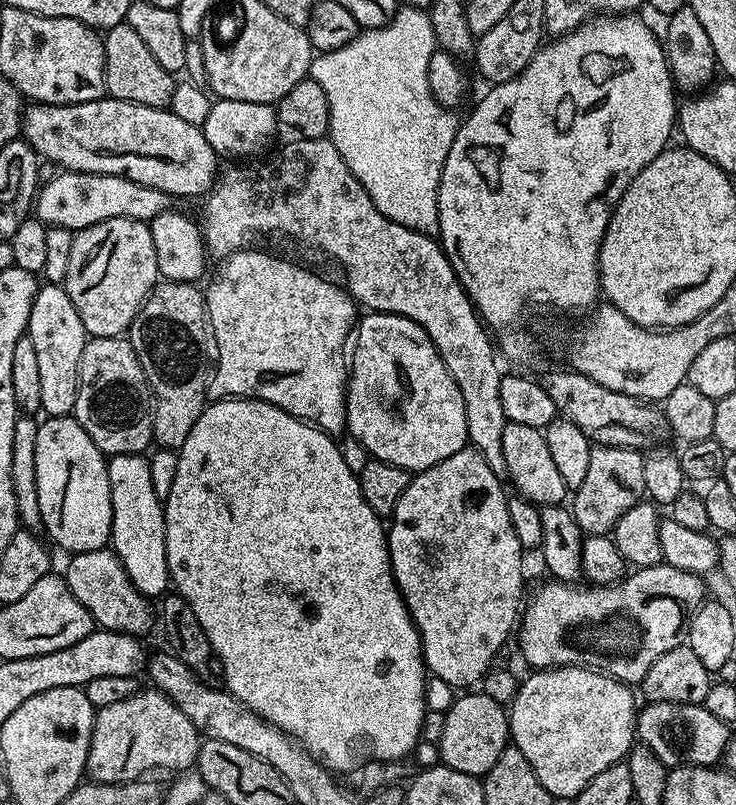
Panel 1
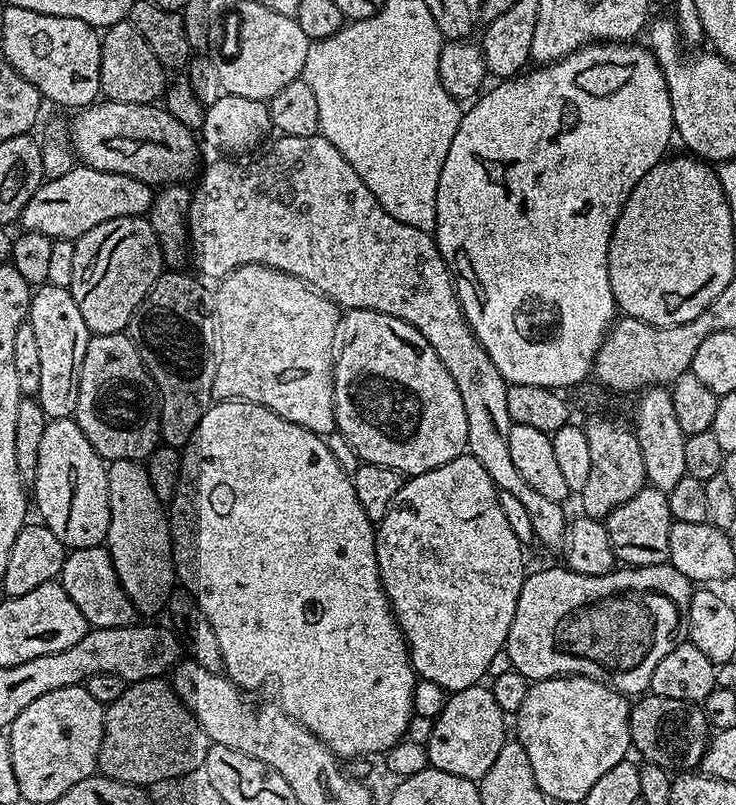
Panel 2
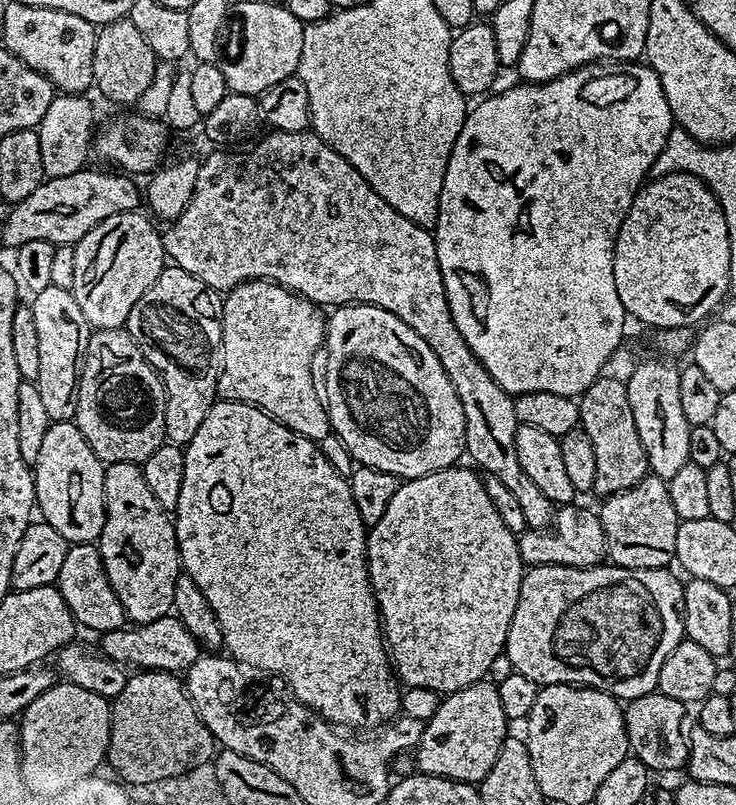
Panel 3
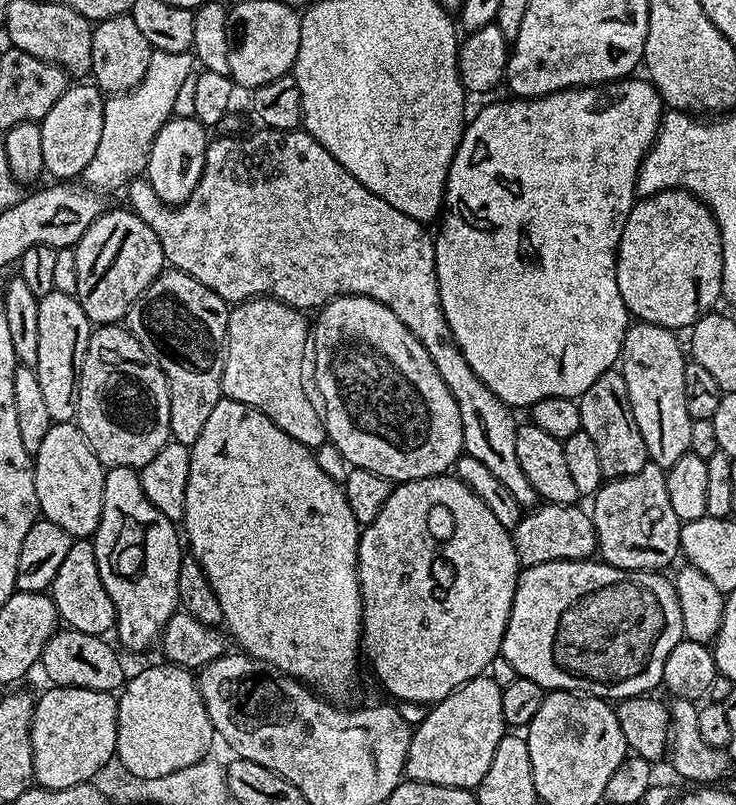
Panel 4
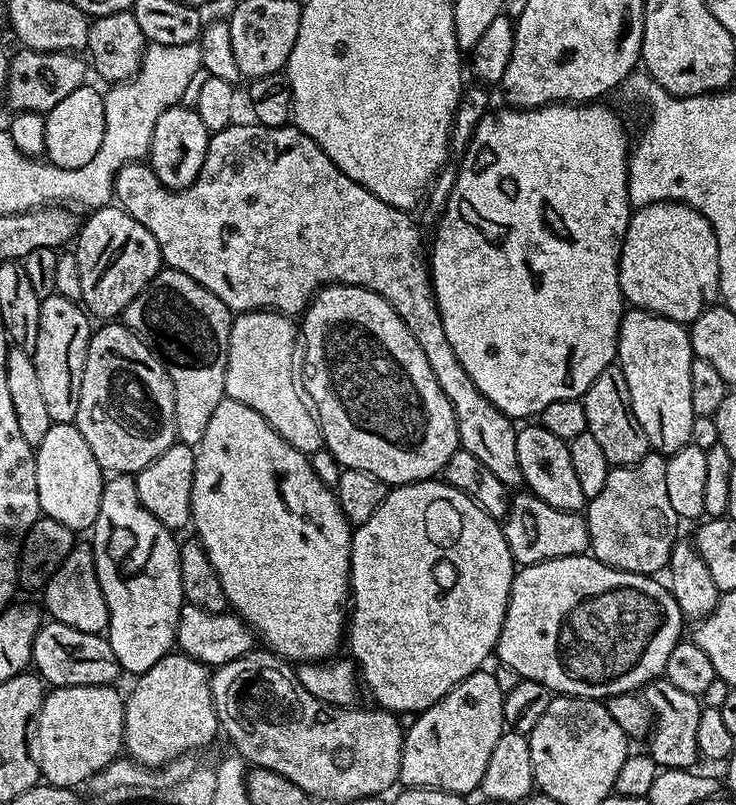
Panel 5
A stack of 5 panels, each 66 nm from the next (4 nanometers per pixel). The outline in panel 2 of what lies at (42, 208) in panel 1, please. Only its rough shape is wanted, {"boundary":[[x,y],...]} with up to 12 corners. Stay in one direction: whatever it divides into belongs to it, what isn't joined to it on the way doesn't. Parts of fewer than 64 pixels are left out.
{"boundary":[[75,166],[26,202],[23,231],[77,241],[144,216],[153,185]]}

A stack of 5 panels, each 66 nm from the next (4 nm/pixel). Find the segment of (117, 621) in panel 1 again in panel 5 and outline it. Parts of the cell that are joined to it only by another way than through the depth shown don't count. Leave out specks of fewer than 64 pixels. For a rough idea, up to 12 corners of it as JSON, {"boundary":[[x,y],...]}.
{"boundary":[[77,542],[42,589],[59,624],[103,633],[108,607],[91,543]]}

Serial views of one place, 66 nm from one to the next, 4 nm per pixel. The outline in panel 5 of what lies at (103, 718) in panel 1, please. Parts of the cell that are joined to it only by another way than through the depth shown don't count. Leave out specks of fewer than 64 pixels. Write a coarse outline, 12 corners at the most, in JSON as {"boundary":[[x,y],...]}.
{"boundary":[[173,650],[124,702],[124,748],[159,770],[218,736],[209,665]]}

